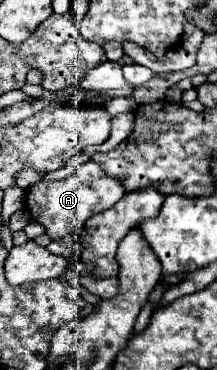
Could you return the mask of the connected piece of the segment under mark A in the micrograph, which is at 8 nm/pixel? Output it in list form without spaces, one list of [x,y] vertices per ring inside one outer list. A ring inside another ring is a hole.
[[[91,160],[91,162],[81,164],[71,176],[67,176],[63,180],[53,180],[53,182],[41,180],[41,182],[29,186],[25,190],[25,206],[27,206],[29,214],[33,216],[33,220],[43,222],[47,234],[53,240],[59,240],[71,232],[83,230],[85,222],[93,214],[107,210],[117,200],[121,200],[123,194],[125,194],[123,180],[105,174],[105,170]],[[27,194],[29,194],[29,204],[27,204]]]

